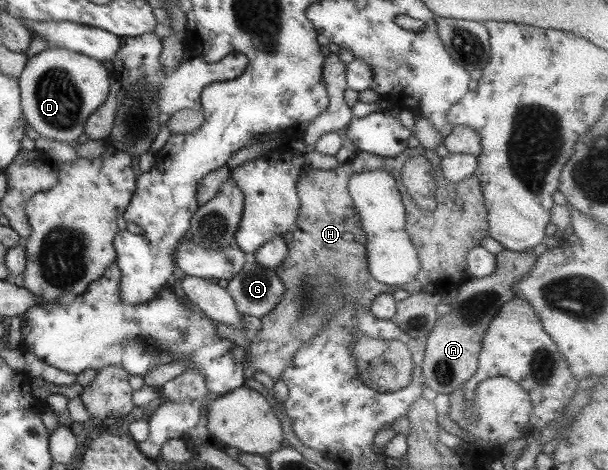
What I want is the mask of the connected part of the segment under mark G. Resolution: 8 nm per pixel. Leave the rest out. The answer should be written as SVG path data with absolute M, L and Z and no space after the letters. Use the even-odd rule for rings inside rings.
M246 254L244 257L244 266L242 269L228 280L226 293L234 300L236 309L241 315L252 315L252 317L264 317L280 301L284 286L275 275L275 271L262 268L256 264L252 254Z

